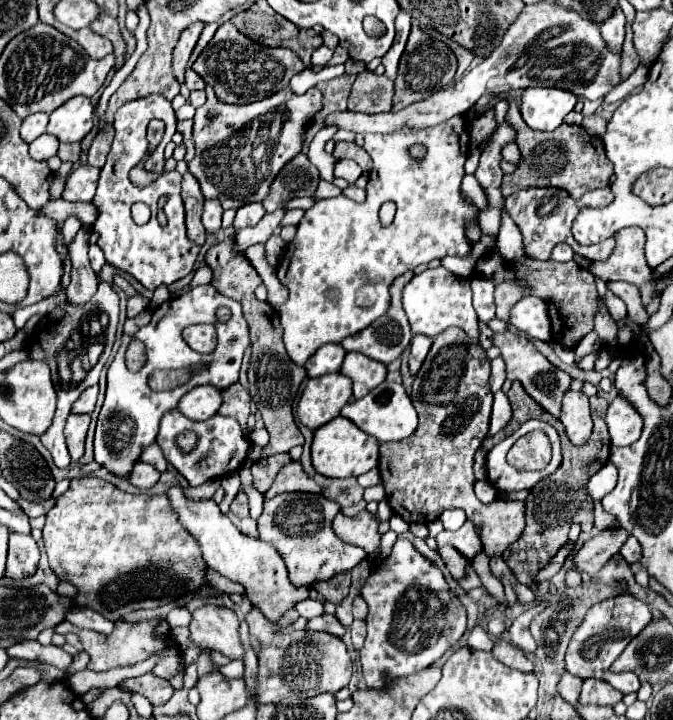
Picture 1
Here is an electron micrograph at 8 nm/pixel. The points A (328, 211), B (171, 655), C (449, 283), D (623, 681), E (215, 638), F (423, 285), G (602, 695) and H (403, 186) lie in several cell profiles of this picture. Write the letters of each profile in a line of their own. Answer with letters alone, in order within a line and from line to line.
A H
B
C F
D
E
G

